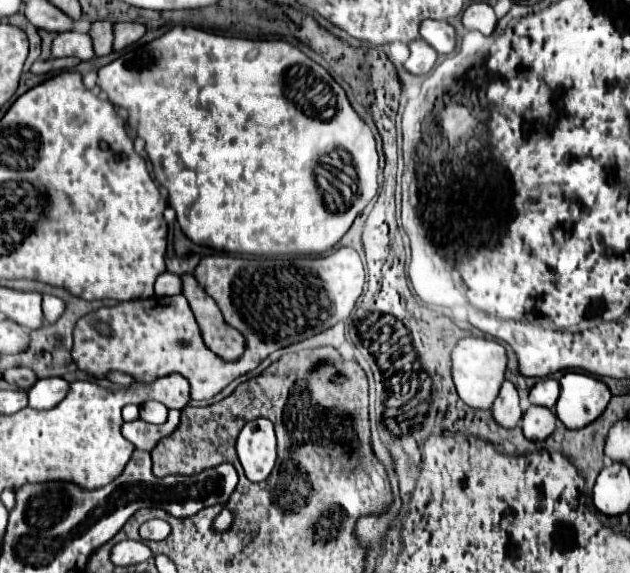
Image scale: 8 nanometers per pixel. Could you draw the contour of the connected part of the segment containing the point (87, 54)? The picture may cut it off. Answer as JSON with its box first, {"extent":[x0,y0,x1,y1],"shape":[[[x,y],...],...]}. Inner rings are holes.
{"extent":[52,31,94,61],"shape":[[[64,31],[52,41],[52,57],[78,57],[80,61],[90,61],[94,57],[92,39],[86,33]]]}

